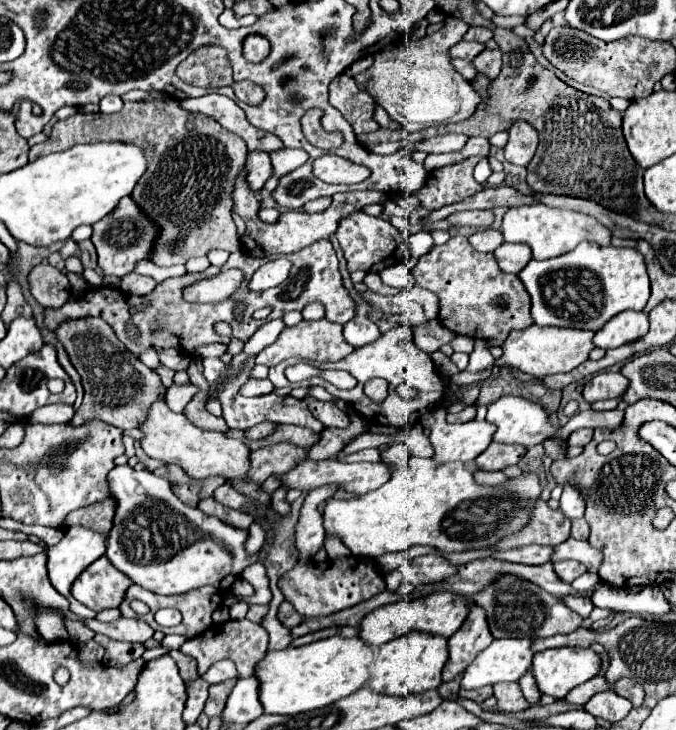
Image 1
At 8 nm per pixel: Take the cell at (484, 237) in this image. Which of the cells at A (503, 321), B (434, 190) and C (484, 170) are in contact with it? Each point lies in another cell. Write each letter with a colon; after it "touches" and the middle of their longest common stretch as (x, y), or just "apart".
A: touches (477, 249)
B: apart
C: apart

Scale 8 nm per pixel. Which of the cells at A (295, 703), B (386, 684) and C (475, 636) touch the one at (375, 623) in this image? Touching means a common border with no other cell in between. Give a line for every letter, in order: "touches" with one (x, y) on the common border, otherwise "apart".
A: touches (364, 640)
B: touches (415, 630)
C: touches (463, 623)

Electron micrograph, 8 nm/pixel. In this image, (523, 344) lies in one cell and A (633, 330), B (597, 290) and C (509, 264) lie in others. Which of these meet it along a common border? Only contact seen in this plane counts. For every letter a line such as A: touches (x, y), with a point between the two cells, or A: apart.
A: touches (593, 341)
B: touches (564, 327)
C: apart

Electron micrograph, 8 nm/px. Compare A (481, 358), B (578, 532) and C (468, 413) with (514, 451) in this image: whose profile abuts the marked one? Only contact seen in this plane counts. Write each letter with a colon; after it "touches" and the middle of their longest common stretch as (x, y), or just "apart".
A: apart
B: apart
C: apart

